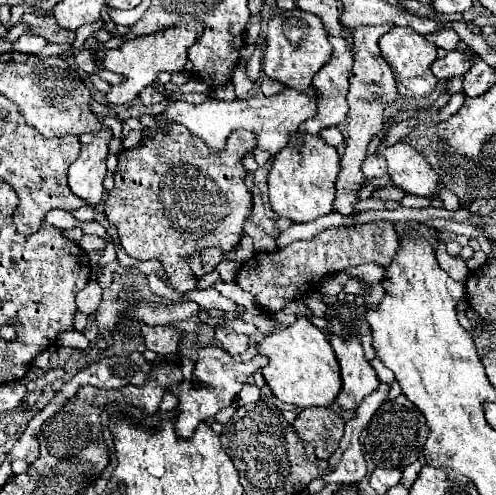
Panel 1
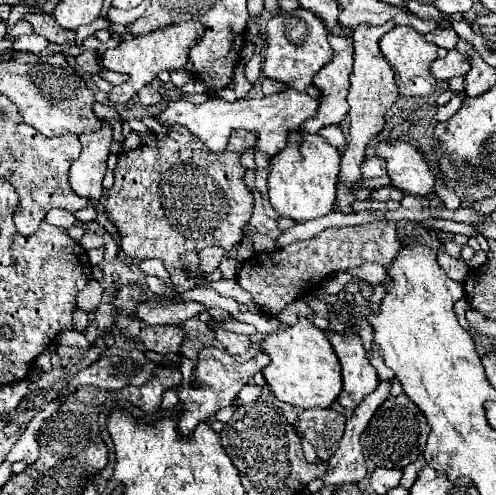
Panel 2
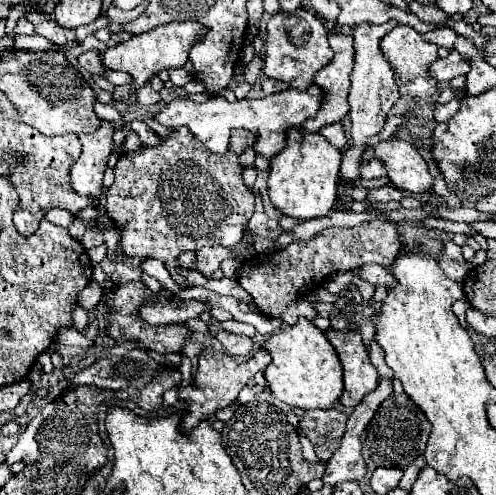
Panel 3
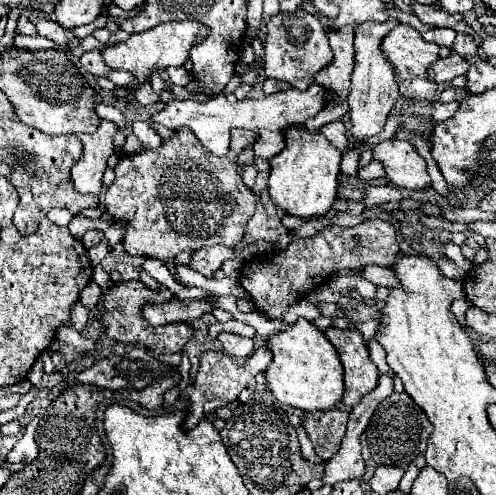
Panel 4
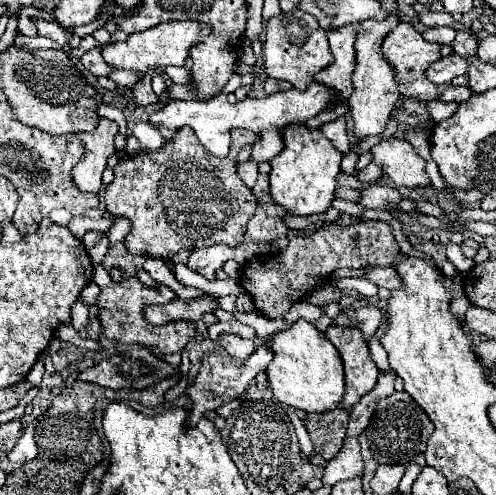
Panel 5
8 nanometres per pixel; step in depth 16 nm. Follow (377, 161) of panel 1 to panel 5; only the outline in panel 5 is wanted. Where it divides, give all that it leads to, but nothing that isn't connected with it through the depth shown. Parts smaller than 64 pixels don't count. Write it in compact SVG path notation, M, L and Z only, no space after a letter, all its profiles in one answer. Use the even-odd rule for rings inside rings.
M370 162L370 164L368 164L366 168L362 168L358 174L360 174L360 182L364 182L364 184L370 184L370 182L374 182L374 180L382 178L382 176L384 176L384 170L382 170L378 164Z

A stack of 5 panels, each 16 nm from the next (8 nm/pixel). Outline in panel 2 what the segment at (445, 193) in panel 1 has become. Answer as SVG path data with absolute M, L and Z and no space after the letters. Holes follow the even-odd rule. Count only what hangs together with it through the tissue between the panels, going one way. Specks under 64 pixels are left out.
M438 174L438 178L440 178L440 182L436 184L438 188L436 188L436 194L440 196L440 200L444 202L444 206L448 208L448 210L456 210L456 208L460 208L460 198L452 192L452 190L448 190L446 188L446 184L442 182L442 176Z

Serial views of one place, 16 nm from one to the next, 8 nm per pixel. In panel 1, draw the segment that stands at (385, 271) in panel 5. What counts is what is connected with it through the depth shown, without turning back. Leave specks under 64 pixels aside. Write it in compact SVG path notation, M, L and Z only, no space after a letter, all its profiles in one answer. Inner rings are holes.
M362 264L362 266L354 266L354 268L346 268L342 270L354 278L362 278L368 282L382 282L384 278L384 268L378 264Z

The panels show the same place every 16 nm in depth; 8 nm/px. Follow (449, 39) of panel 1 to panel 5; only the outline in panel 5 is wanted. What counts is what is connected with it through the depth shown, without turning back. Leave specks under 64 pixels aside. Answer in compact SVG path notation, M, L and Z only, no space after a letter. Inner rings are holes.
M436 26L436 28L428 28L422 36L424 36L426 42L436 42L440 46L444 46L444 44L450 46L454 42L456 30L454 28L448 28L448 26Z

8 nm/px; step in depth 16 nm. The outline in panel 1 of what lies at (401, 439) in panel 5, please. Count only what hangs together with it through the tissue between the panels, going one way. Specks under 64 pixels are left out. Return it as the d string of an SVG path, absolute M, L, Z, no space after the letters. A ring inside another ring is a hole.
M398 396L392 402L386 402L368 422L366 438L364 438L364 452L378 468L398 468L412 464L418 460L424 448L424 440L428 438L428 426L422 412L408 402L406 396Z

